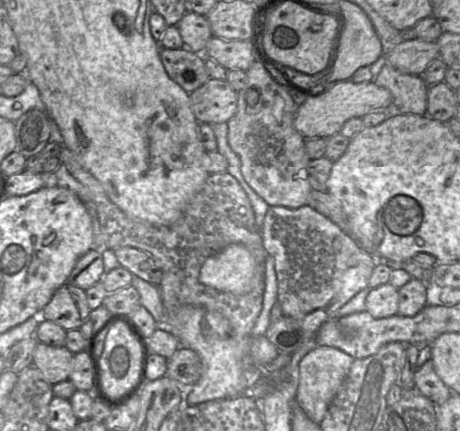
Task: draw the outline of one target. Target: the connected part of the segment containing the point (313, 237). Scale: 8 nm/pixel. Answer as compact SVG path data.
M308 205L299 208L270 206L261 227L263 246L275 263L278 294L283 315L297 320L308 337L314 337L319 327L333 318L334 312L359 291L365 289L377 261L363 250L334 222Z

